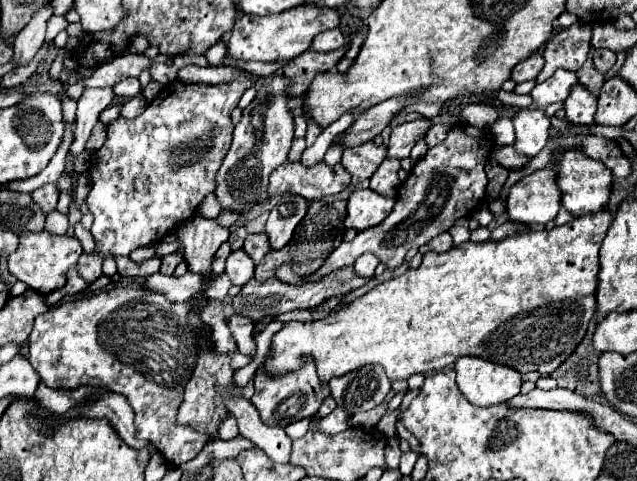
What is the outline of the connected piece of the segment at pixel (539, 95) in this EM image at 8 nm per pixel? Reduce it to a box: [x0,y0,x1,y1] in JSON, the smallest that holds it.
[531,70,577,108]

